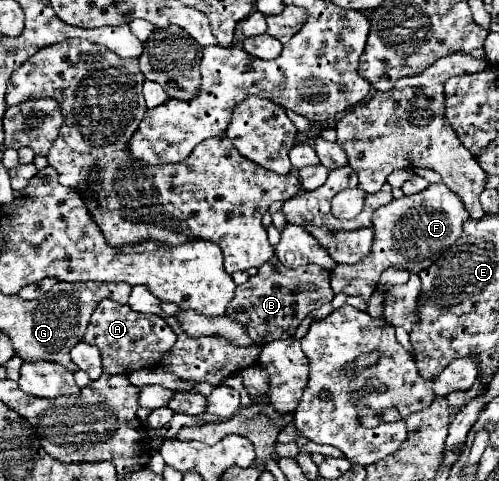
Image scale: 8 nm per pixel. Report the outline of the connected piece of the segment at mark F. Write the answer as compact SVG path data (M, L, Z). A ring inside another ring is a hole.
M442 182L430 184L426 190L414 194L414 196L402 196L400 200L392 200L390 204L378 208L372 218L374 226L374 246L372 256L362 260L360 264L338 264L330 274L332 290L364 296L370 298L374 292L380 274L388 268L406 268L414 274L426 270L430 264L434 264L460 236L462 236L462 224L468 220L468 212L462 204L462 200Z

